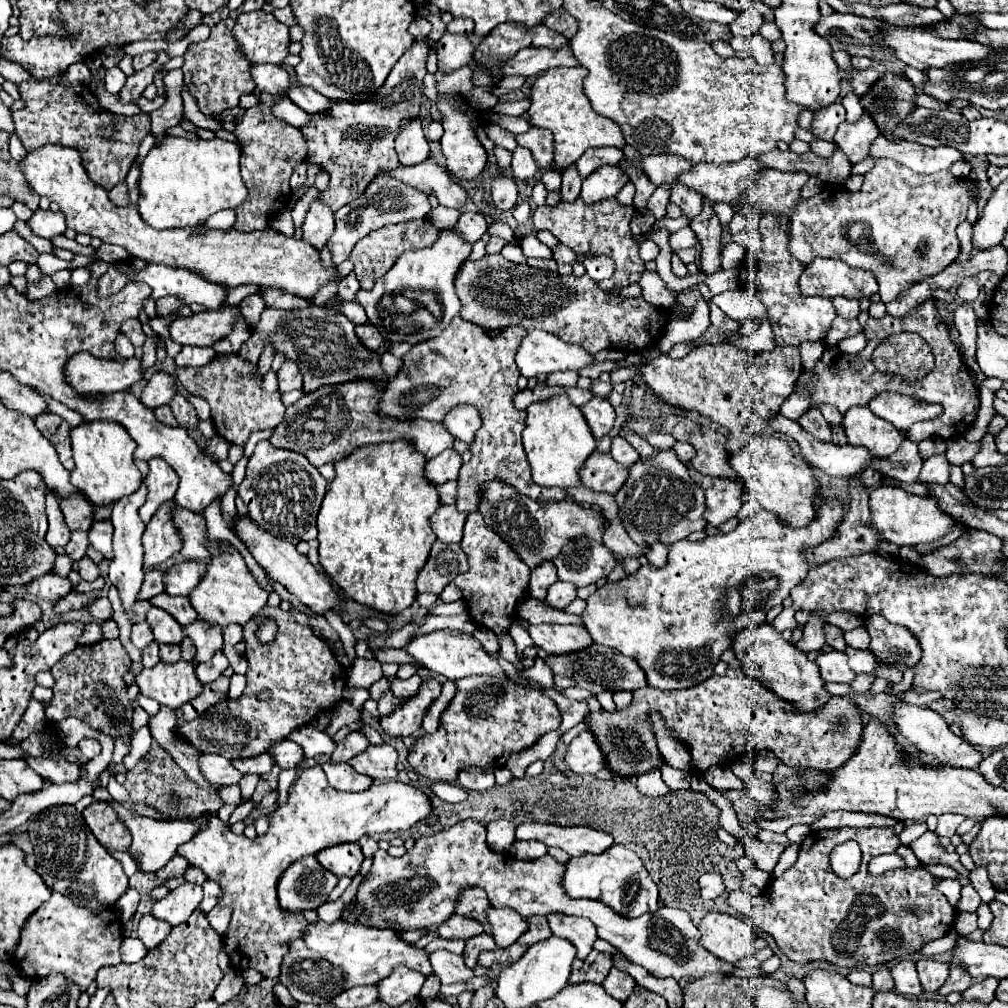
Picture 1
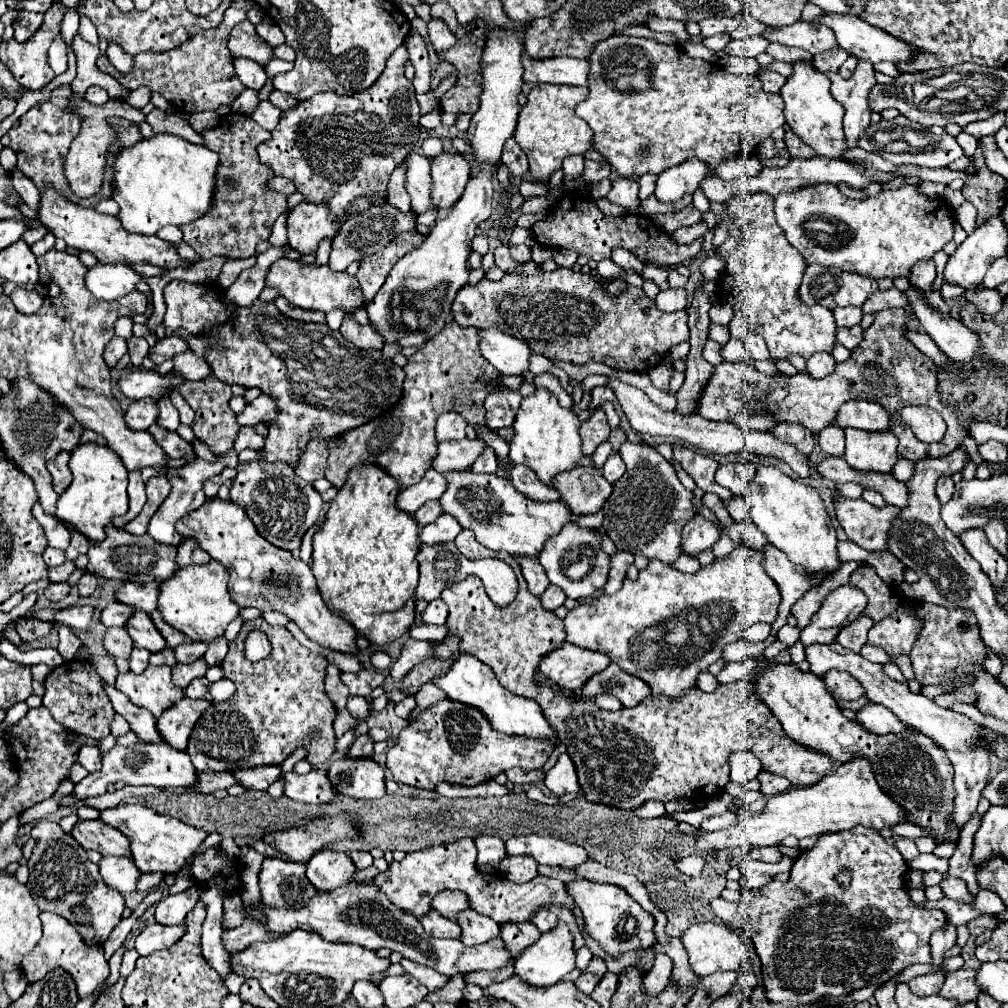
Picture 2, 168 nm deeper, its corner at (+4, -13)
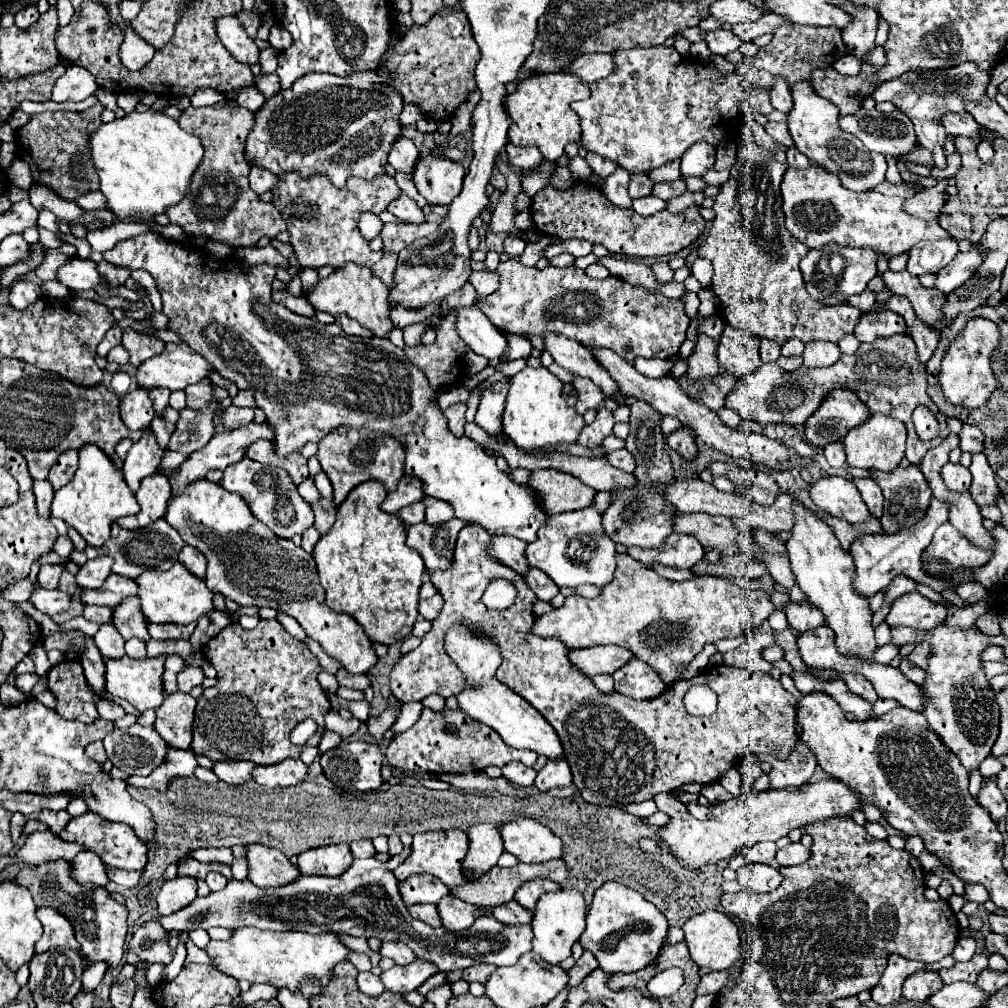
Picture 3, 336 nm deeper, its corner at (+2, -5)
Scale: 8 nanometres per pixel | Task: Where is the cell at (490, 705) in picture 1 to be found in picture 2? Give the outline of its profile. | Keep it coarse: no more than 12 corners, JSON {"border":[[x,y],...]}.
{"border":[[442,700],[400,732],[396,782],[476,786],[540,768],[552,740],[494,732]]}

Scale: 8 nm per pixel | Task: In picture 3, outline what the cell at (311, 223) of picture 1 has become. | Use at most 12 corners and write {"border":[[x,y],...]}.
{"border":[[386,174],[280,176],[272,204],[302,266],[370,268],[392,288],[398,254],[374,252],[360,214],[400,196]]}

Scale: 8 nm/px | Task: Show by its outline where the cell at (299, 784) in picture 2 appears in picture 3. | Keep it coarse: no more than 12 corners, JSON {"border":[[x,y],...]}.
{"border":[[302,760],[256,766],[254,782],[268,788],[300,784],[308,766]]}

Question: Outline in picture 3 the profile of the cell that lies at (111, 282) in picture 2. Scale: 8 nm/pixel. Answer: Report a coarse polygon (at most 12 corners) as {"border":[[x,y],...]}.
{"border":[[72,258],[56,270],[70,290],[98,288],[100,274],[90,260]]}

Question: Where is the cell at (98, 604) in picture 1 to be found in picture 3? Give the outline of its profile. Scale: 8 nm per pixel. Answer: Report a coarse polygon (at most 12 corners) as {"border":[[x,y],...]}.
{"border":[[34,588],[30,602],[42,614],[60,614],[70,598],[60,590]]}

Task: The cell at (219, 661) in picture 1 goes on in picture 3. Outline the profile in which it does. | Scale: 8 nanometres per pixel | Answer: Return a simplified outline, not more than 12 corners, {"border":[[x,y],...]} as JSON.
{"border":[[184,666],[178,690],[190,692],[200,686],[204,674],[198,666]]}

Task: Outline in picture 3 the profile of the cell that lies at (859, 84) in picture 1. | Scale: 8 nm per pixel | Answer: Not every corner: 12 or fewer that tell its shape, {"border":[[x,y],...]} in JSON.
{"border":[[974,64],[906,72],[872,98],[908,114],[918,144],[946,168],[938,118],[980,100],[990,74]]}

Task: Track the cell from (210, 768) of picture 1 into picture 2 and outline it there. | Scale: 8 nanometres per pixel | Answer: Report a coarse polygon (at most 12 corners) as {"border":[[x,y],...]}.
{"border":[[168,744],[114,746],[102,770],[74,786],[80,802],[122,780],[194,788],[188,752]]}

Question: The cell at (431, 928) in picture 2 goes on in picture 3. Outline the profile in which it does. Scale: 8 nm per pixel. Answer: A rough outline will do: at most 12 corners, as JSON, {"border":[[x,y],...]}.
{"border":[[412,904],[408,912],[430,926],[440,926],[436,904]]}

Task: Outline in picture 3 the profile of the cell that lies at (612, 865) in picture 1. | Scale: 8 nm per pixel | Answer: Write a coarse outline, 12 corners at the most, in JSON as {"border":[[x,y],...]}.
{"border":[[616,882],[580,938],[608,974],[654,966],[666,916]]}

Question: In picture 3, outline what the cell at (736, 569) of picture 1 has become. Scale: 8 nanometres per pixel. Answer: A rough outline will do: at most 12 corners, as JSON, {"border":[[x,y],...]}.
{"border":[[628,554],[596,598],[568,596],[532,634],[614,644],[672,684],[706,642],[740,638],[768,596],[672,582]]}

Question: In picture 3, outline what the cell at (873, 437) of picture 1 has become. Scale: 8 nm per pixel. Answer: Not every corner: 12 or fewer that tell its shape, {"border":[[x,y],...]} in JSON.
{"border":[[872,414],[844,438],[846,464],[892,472],[906,450],[900,420]]}

